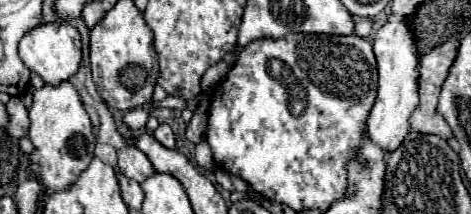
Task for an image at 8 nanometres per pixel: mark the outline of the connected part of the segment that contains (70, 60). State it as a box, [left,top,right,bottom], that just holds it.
[19,23,81,85]

